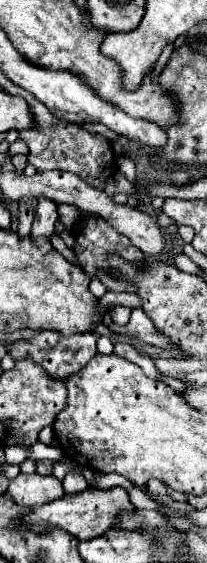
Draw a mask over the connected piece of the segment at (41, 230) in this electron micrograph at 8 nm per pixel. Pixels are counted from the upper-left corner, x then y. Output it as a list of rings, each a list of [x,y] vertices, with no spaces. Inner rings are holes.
[[[38,197],[38,207],[34,213],[34,223],[32,223],[32,237],[50,237],[54,233],[54,223],[58,219],[56,213],[56,203],[50,201],[48,197]]]

